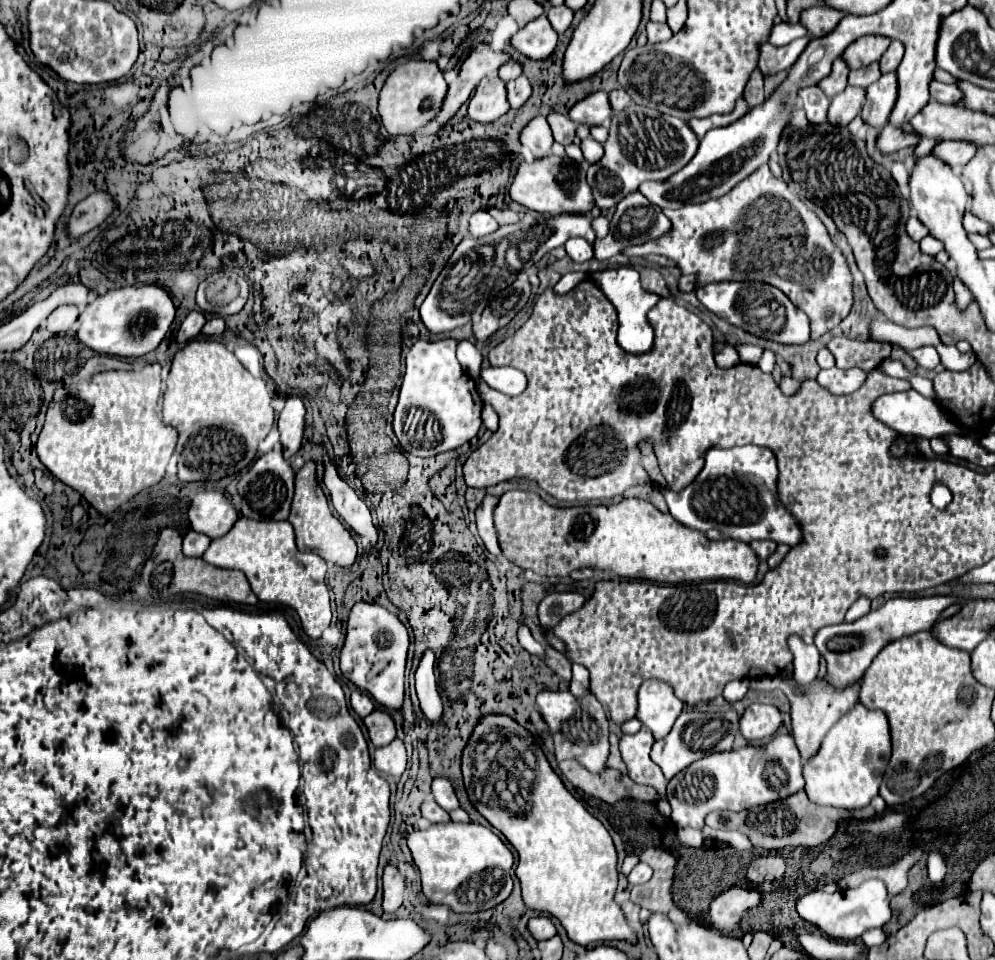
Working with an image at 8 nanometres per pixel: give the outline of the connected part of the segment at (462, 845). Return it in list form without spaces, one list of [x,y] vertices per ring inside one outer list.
[[[454,821],[432,825],[426,831],[414,831],[408,837],[408,847],[422,875],[422,893],[430,903],[448,905],[456,913],[474,913],[496,907],[512,891],[510,867],[514,865],[514,855],[484,825]]]

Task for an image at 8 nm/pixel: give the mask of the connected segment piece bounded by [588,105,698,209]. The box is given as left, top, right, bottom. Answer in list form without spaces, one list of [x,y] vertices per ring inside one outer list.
[[[630,105],[612,117],[610,135],[604,143],[604,157],[588,169],[588,185],[592,187],[596,205],[600,209],[610,209],[620,203],[624,195],[636,191],[642,181],[662,181],[674,175],[696,155],[696,149],[698,139],[692,135],[692,129],[686,121],[662,115],[660,111],[652,111],[648,107]]]

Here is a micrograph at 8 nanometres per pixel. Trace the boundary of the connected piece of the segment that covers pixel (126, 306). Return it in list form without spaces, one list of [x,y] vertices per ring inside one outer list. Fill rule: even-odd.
[[[134,285],[108,291],[80,313],[78,339],[96,353],[116,357],[142,357],[154,351],[168,333],[176,307],[166,289],[158,285]]]

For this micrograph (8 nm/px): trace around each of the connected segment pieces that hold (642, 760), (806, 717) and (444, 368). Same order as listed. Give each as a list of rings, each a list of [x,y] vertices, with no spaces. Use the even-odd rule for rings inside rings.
[[[642,727],[634,735],[622,735],[620,753],[628,767],[628,775],[636,783],[656,787],[656,791],[660,791],[660,795],[664,795],[666,779],[664,779],[664,775],[660,775],[660,767],[656,767],[656,763],[652,763],[652,759],[650,759],[652,743],[654,743],[652,733],[646,727]]]
[[[762,677],[762,679],[750,681],[750,689],[754,689],[754,691],[782,689],[788,695],[788,699],[792,703],[792,733],[794,733],[794,739],[796,739],[796,747],[802,755],[802,761],[806,763],[818,753],[822,737],[830,731],[830,727],[846,711],[850,711],[850,707],[858,701],[860,683],[856,683],[856,687],[848,687],[848,691],[832,691],[832,687],[824,687],[824,683],[820,683],[820,679],[816,679],[810,685],[800,687],[800,689],[804,689],[804,695],[798,695],[796,687],[800,687],[800,685],[794,679],[788,679],[788,683],[784,683],[784,679],[780,679],[780,677]]]
[[[450,337],[440,341],[416,341],[406,355],[406,373],[392,419],[392,429],[402,449],[416,457],[434,457],[438,453],[456,449],[476,437],[482,425],[480,411],[482,401],[476,393],[476,383],[466,375],[456,359],[456,341]],[[426,421],[430,421],[428,427],[432,429],[426,427]],[[434,421],[438,423],[440,433],[434,429]]]

